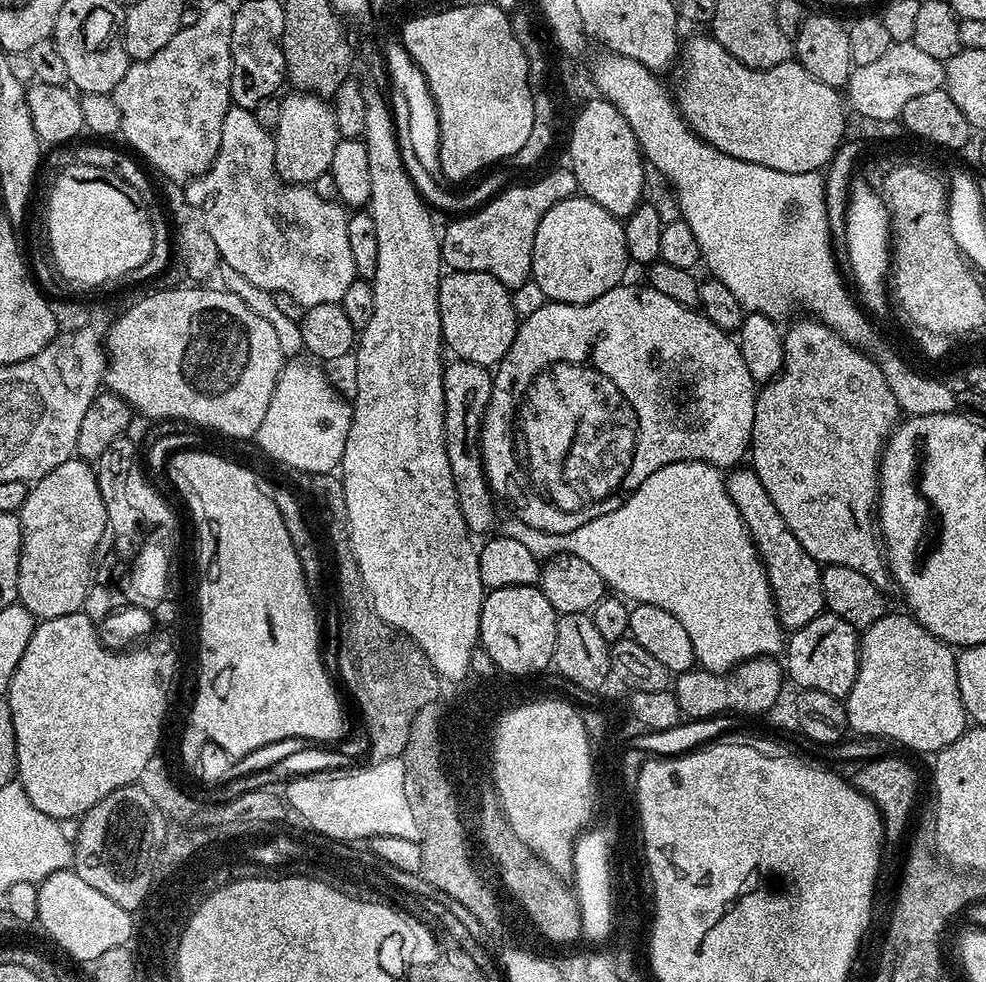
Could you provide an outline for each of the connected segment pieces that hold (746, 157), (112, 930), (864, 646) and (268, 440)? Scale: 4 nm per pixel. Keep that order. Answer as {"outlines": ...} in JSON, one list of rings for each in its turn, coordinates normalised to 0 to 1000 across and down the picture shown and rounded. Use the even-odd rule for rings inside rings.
{"outlines":[[[[718,35],[704,38],[695,49],[693,46],[692,57],[693,53],[694,74],[690,77],[690,87],[687,88],[686,94],[684,92],[684,103],[704,137],[709,138],[720,149],[732,153],[732,157],[740,157],[740,161],[753,161],[753,165],[765,165],[769,169],[777,169],[781,173],[793,173],[797,177],[817,177],[818,175],[832,175],[839,172],[840,166],[844,164],[844,159],[852,152],[853,147],[858,142],[858,135],[856,135],[856,110],[858,114],[858,106],[849,91],[838,88],[838,84],[830,84],[830,79],[823,77],[810,63],[790,65],[784,69],[762,69],[757,67],[753,63],[748,63],[748,59],[741,57]]],[[[66,886],[51,890],[39,900],[39,923],[37,937],[45,944],[45,949],[65,969],[70,969],[79,980],[97,978],[108,967],[125,965],[135,956],[135,930],[112,919],[108,910],[95,906],[79,894],[75,886]],[[131,956],[131,957],[130,957]]],[[[898,622],[897,627],[890,629],[881,640],[875,641],[874,647],[872,648],[872,677],[870,678],[870,686],[868,687],[866,699],[861,703],[858,712],[855,714],[856,722],[860,725],[861,742],[872,752],[891,752],[898,756],[910,754],[915,761],[926,762],[929,766],[948,768],[956,764],[959,760],[963,760],[963,756],[968,756],[972,753],[984,737],[982,727],[978,724],[978,716],[972,707],[970,670],[971,665],[967,663],[962,657],[956,656],[951,649],[947,646],[943,646],[943,642],[936,640],[920,622]]],[[[293,366],[289,370],[258,448],[274,467],[292,477],[311,483],[336,482],[345,471],[351,442],[355,442],[357,411],[338,395],[328,374],[312,367]]]]}

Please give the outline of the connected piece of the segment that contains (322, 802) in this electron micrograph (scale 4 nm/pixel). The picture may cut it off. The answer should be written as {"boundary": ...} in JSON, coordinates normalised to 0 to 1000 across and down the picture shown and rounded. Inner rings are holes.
{"boundary":[[[382,774],[374,779],[366,786],[297,792],[287,799],[287,814],[323,850],[334,851],[337,857],[365,857],[361,855],[379,851],[425,855],[423,834],[410,808],[411,775]]]}

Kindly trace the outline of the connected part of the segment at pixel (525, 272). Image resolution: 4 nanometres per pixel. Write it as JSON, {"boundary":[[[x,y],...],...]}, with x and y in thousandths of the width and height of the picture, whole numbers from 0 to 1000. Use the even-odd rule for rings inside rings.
{"boundary":[[[575,169],[554,176],[541,187],[513,192],[495,209],[492,207],[459,223],[462,225],[451,236],[449,233],[446,246],[449,268],[460,277],[496,277],[516,295],[528,293],[537,288],[540,279],[542,238],[546,234],[546,226],[550,226],[550,218],[554,218],[558,210],[585,199],[585,196],[584,182],[580,172]]]}

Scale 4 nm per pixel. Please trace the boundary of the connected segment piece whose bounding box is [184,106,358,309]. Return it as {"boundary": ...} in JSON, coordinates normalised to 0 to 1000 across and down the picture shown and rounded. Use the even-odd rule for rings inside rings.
{"boundary":[[[232,110],[229,120],[225,120],[225,145],[221,149],[221,157],[217,165],[203,179],[190,184],[187,196],[192,203],[194,210],[201,210],[206,217],[206,225],[213,234],[214,241],[217,242],[218,249],[223,256],[223,264],[228,270],[230,268],[245,284],[252,289],[257,289],[260,293],[269,293],[272,299],[289,297],[297,303],[302,303],[302,308],[308,310],[309,315],[317,314],[324,310],[344,310],[347,299],[355,292],[355,287],[362,285],[359,263],[355,259],[355,245],[351,238],[354,217],[340,204],[323,202],[323,198],[311,187],[290,187],[280,178],[280,166],[278,165],[278,145],[277,135],[269,127],[264,126],[259,113],[249,110]]]}

